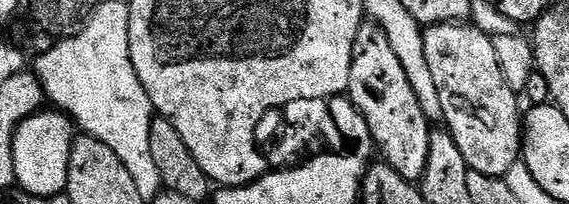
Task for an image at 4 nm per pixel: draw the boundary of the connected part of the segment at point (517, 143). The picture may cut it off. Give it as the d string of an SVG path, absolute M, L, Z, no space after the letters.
M471 22L458 24L429 24L424 28L424 49L426 50L426 62L430 66L430 74L434 77L434 86L438 86L438 102L442 102L442 120L446 125L446 131L452 135L454 142L458 142L458 150L462 150L462 158L466 158L469 169L478 174L503 177L510 170L510 166L518 163L522 156L522 113L520 100L517 93L506 86L506 78L502 78L502 66L498 66L498 54L494 54L492 45L493 37L486 35Z

